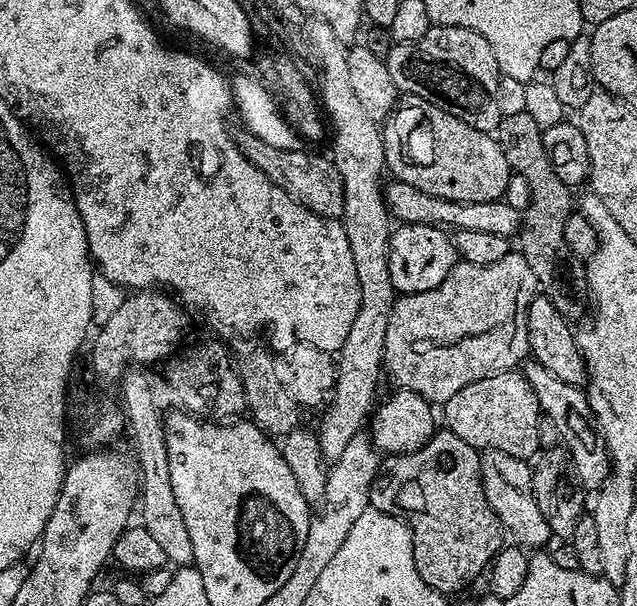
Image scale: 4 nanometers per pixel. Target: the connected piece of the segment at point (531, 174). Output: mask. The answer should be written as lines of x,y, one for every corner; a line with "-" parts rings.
522,112
516,115
501,116
498,140
508,160
508,166
522,175
530,187
528,206
522,210
520,231
518,234
518,251
530,263
534,271
537,286
543,296
551,299
554,307
566,315
571,314
572,296
576,293
576,277
572,274
574,258
570,247
566,247
566,219
574,212
574,193
550,167
546,159
546,147
542,147
542,130
530,115

